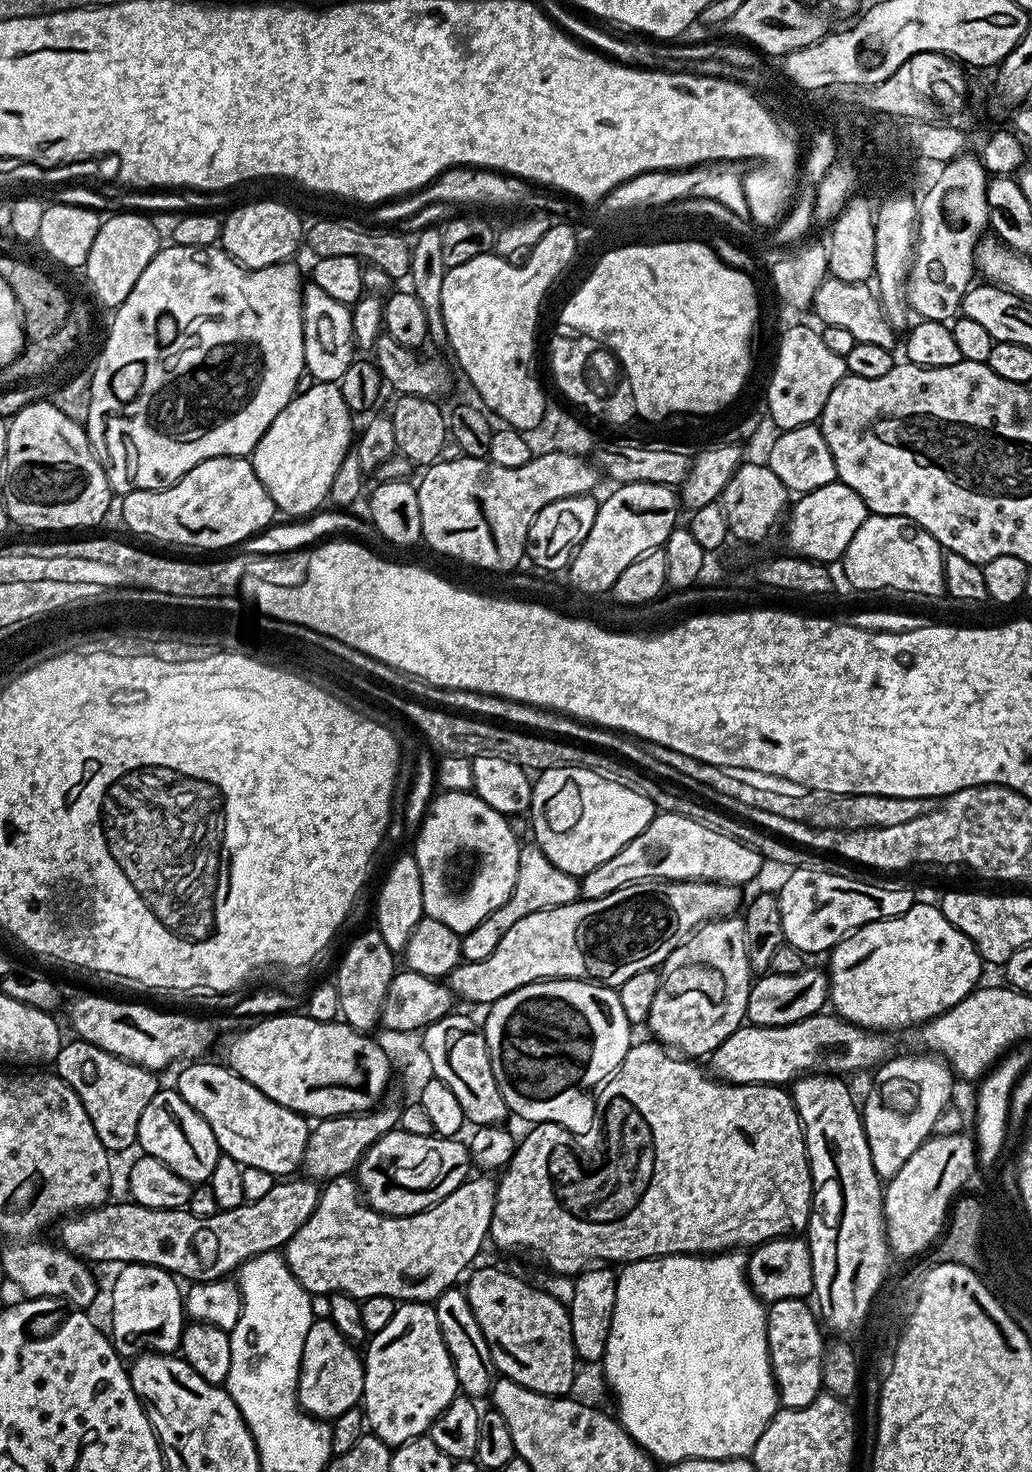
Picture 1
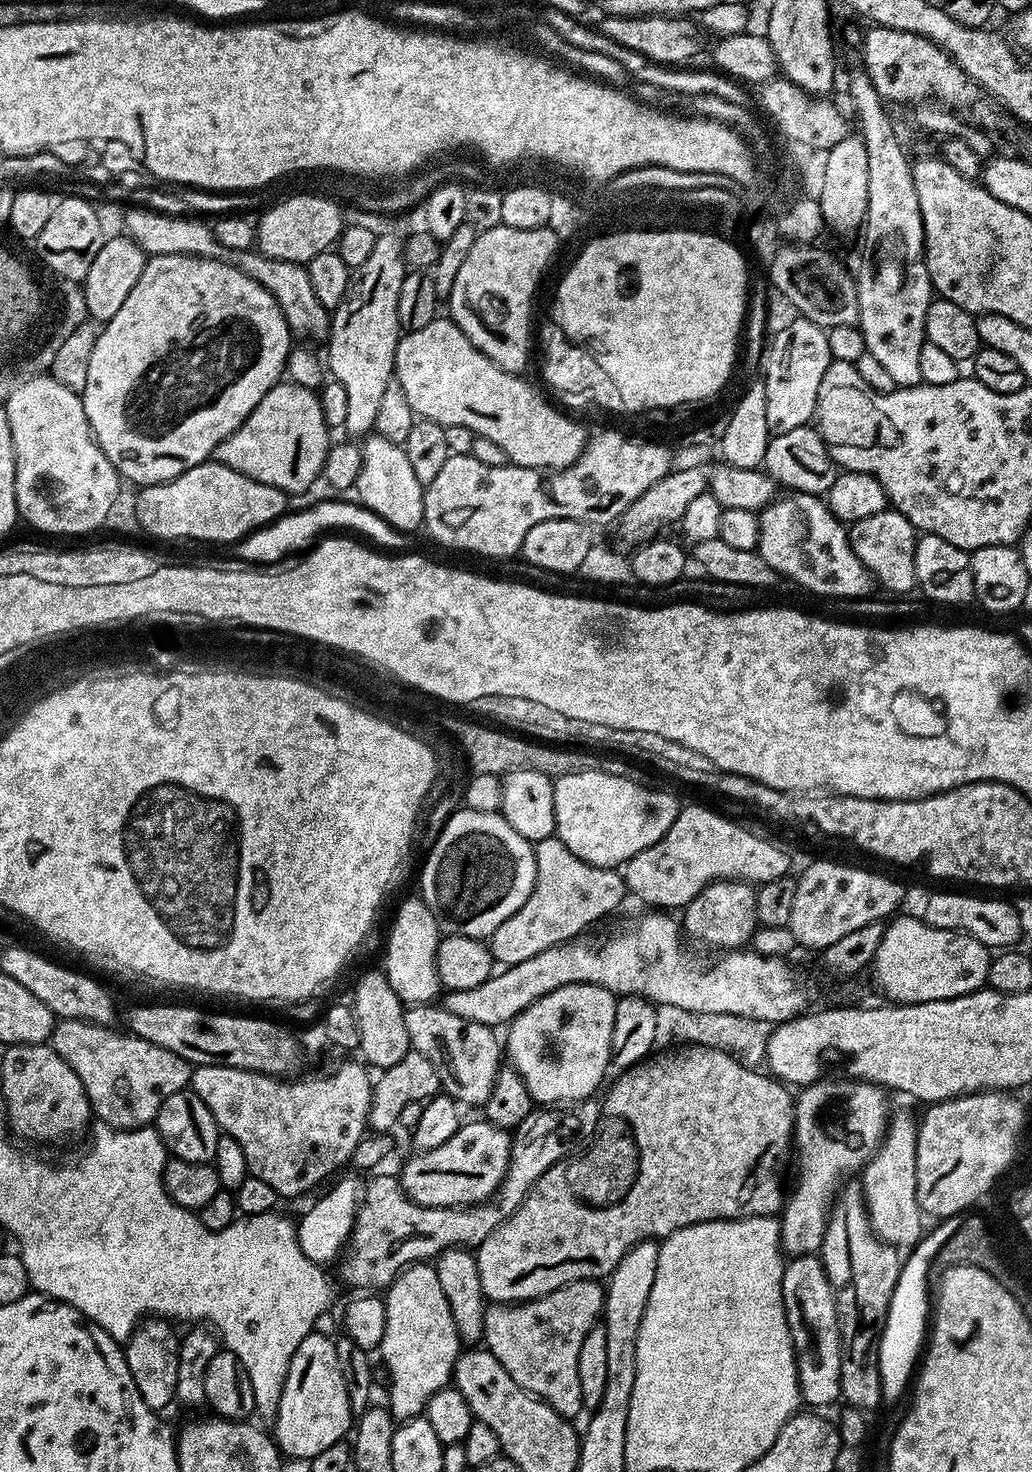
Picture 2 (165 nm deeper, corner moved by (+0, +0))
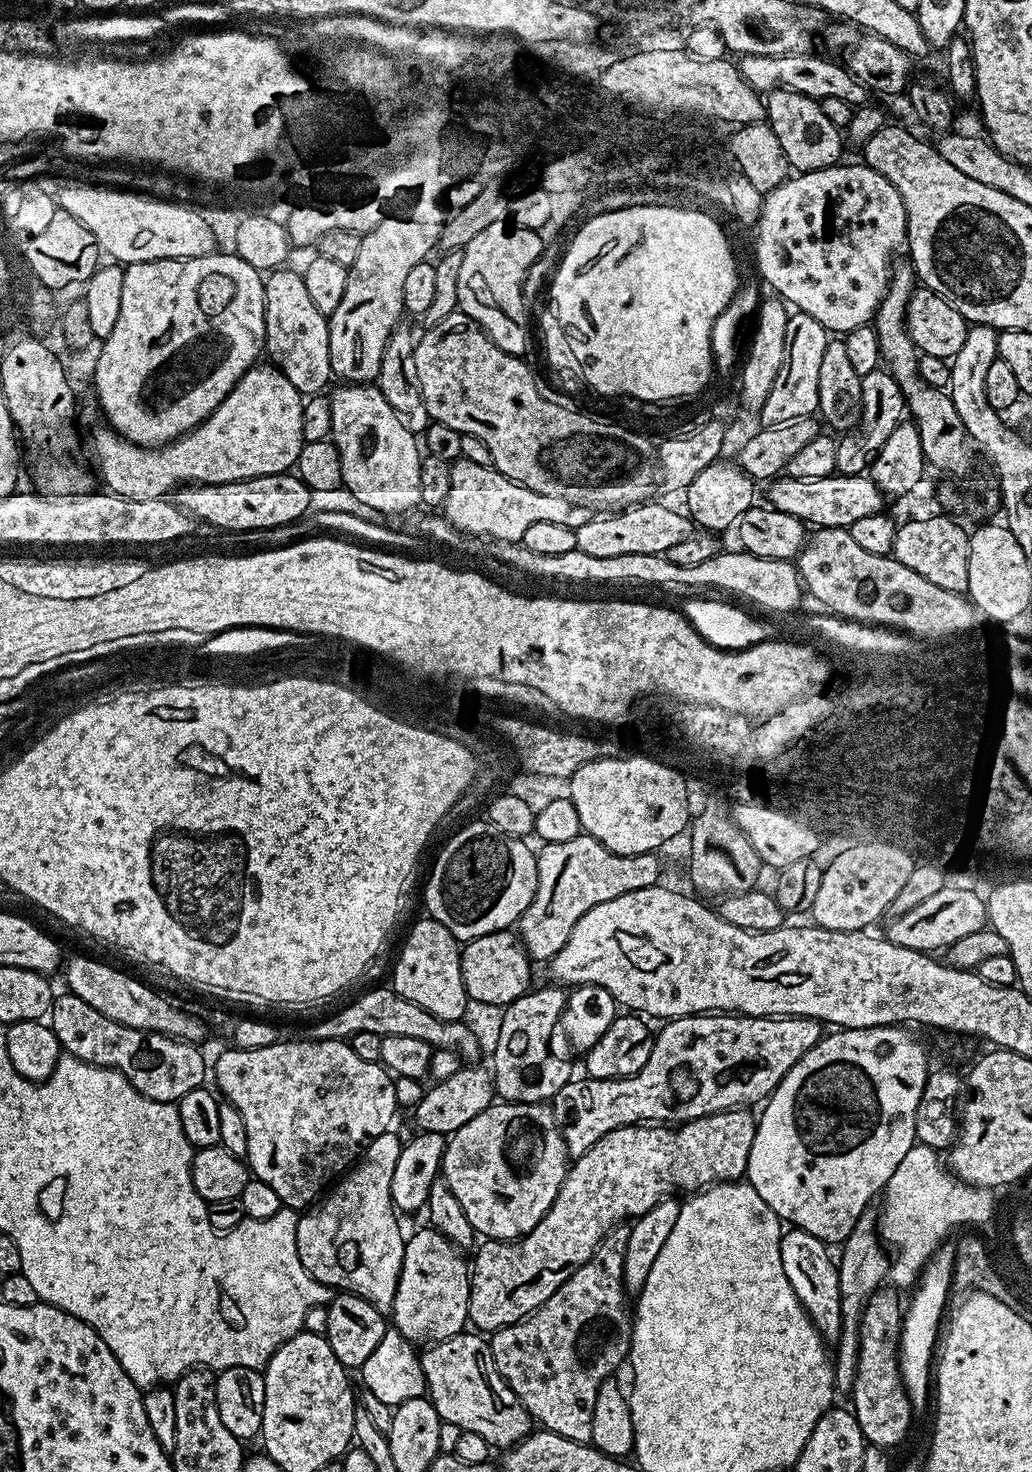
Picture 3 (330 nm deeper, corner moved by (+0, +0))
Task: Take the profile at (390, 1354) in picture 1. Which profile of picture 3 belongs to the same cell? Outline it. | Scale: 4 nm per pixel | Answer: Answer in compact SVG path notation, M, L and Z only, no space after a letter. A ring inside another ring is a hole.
M423 1226L416 1233L409 1235L404 1241L405 1253L402 1255L401 1274L398 1278L397 1293L394 1294L391 1323L406 1339L411 1342L435 1342L457 1336L465 1331L469 1323L468 1299L472 1289L470 1264L463 1260L461 1249L452 1244L444 1235L431 1226Z

